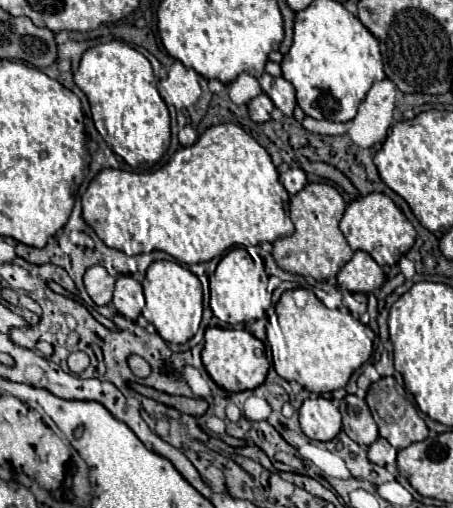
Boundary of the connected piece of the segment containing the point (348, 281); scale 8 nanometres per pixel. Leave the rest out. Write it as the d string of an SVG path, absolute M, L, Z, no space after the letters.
M358 250L354 252L352 260L344 264L344 268L338 272L338 284L344 290L350 292L364 292L370 294L378 290L386 282L386 276L382 268L370 258L370 254Z

